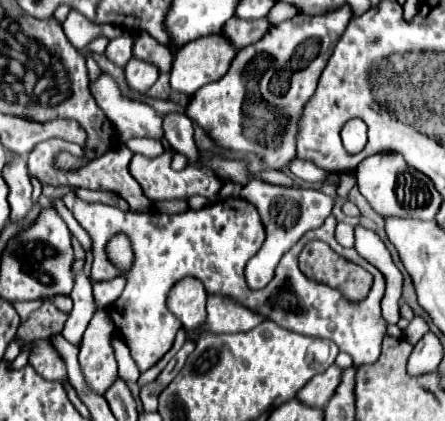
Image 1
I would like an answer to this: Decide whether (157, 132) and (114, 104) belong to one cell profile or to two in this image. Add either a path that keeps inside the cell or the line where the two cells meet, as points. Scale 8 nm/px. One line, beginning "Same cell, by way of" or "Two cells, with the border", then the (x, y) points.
Same cell, by way of (135, 116)

